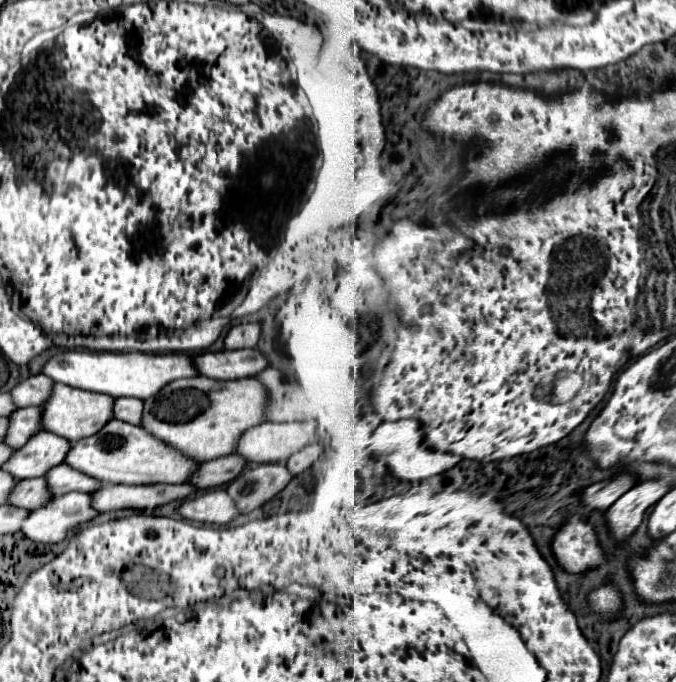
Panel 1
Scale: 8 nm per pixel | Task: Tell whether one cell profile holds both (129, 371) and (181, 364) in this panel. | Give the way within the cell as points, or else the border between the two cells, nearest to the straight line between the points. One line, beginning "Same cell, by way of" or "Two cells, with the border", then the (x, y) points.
Same cell, by way of (170, 373)

